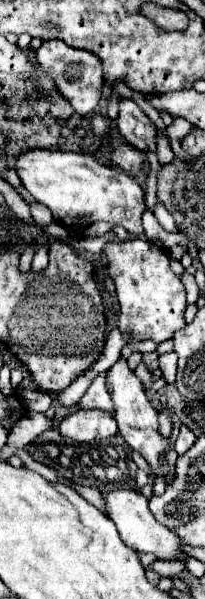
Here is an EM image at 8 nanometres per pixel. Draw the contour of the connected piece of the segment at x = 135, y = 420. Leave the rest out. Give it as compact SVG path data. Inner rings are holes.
M120 358L110 370L108 370L108 376L106 376L106 382L112 384L112 400L114 400L114 406L116 406L116 422L118 422L118 432L120 436L126 440L126 444L132 448L132 450L138 450L144 460L148 462L152 474L158 478L166 478L166 484L172 484L176 480L176 468L174 466L168 466L166 462L162 462L162 456L172 448L172 442L170 438L162 436L160 434L160 428L158 428L158 418L156 418L156 410L154 406L146 400L146 394L144 394L144 386L142 382L138 380L136 374L130 372L128 364L124 358Z

